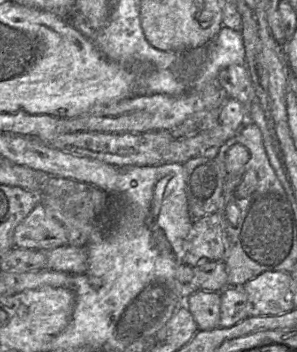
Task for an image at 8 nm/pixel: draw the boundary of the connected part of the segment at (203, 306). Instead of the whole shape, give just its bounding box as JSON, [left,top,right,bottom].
[185,291,221,330]

